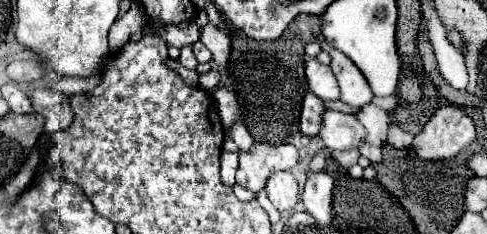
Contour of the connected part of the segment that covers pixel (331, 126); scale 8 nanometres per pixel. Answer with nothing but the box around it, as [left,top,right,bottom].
[319,110,367,150]

